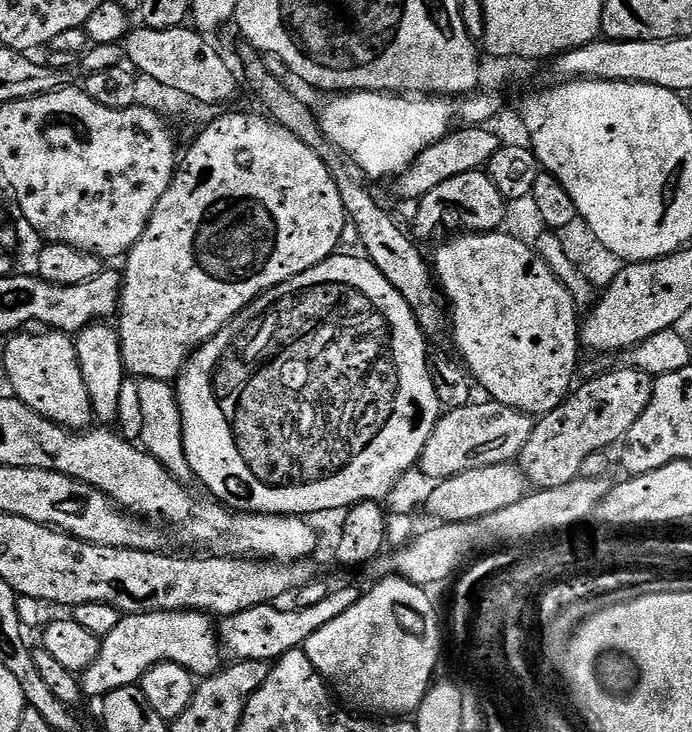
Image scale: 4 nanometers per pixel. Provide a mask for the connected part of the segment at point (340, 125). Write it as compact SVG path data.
M349 92L337 95L319 113L320 128L369 181L398 177L416 161L416 156L447 136L456 108L451 99L438 96L409 98L404 94Z

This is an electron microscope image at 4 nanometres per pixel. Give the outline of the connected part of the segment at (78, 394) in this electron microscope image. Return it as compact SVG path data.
M21 330L7 337L8 345L4 348L4 372L8 375L11 395L21 400L30 410L42 414L50 422L69 430L84 430L93 423L90 390L82 382L82 366L78 366L75 339L67 332L51 330Z

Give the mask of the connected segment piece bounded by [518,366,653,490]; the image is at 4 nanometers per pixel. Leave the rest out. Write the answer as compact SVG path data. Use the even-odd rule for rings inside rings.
M625 366L596 376L581 388L579 385L557 408L536 420L530 442L522 446L518 457L518 467L525 481L539 490L566 486L566 482L575 480L582 470L582 462L590 454L611 449L611 444L612 447L619 445L626 430L638 422L642 410L650 404L652 382L653 377L642 370Z

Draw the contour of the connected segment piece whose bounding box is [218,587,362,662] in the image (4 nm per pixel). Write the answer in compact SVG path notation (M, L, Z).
M333 587L322 602L315 603L305 609L289 606L283 612L276 604L254 606L250 610L242 610L233 616L223 617L218 624L218 635L223 651L232 655L233 661L266 660L275 662L282 654L295 648L303 648L304 643L315 631L329 625L334 618L341 617L350 607L359 602L361 589Z

